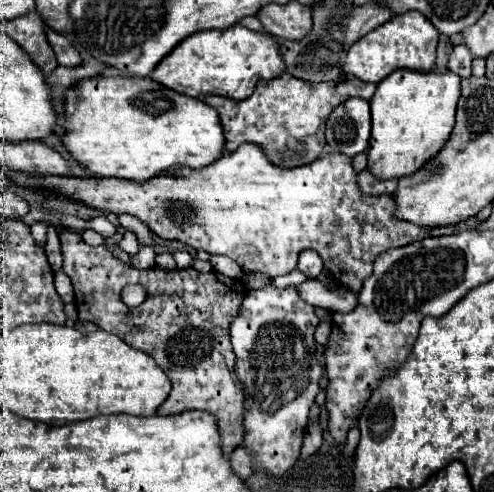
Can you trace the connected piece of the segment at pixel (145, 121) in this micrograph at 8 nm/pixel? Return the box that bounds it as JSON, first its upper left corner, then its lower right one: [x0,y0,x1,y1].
[62,76,226,182]

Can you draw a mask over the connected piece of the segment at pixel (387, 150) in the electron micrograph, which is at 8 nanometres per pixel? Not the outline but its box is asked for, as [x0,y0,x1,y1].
[368,68,462,178]

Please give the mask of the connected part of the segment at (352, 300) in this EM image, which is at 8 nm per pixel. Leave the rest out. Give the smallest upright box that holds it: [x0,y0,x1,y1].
[298,280,358,312]

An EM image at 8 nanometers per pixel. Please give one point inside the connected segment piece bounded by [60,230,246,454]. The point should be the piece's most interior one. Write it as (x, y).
(197, 355)

